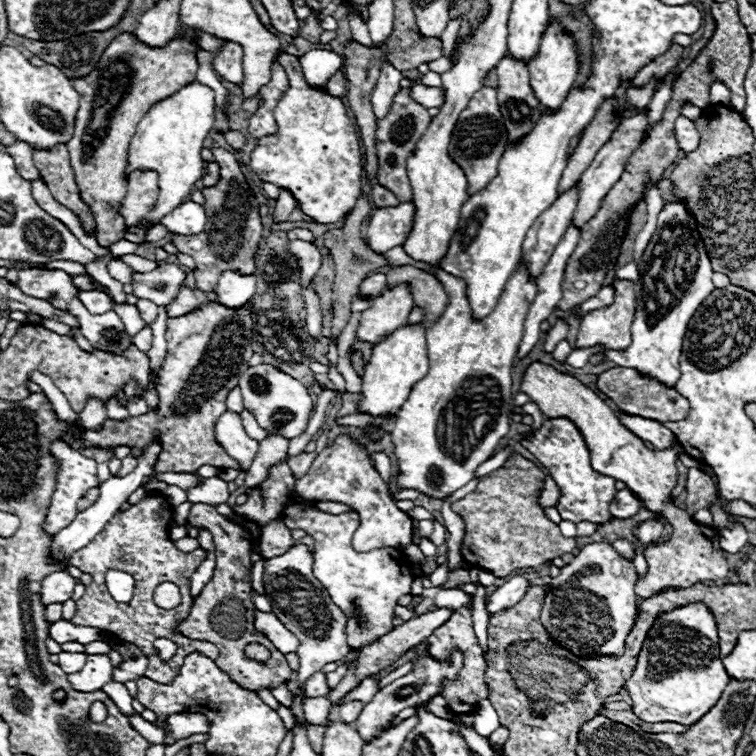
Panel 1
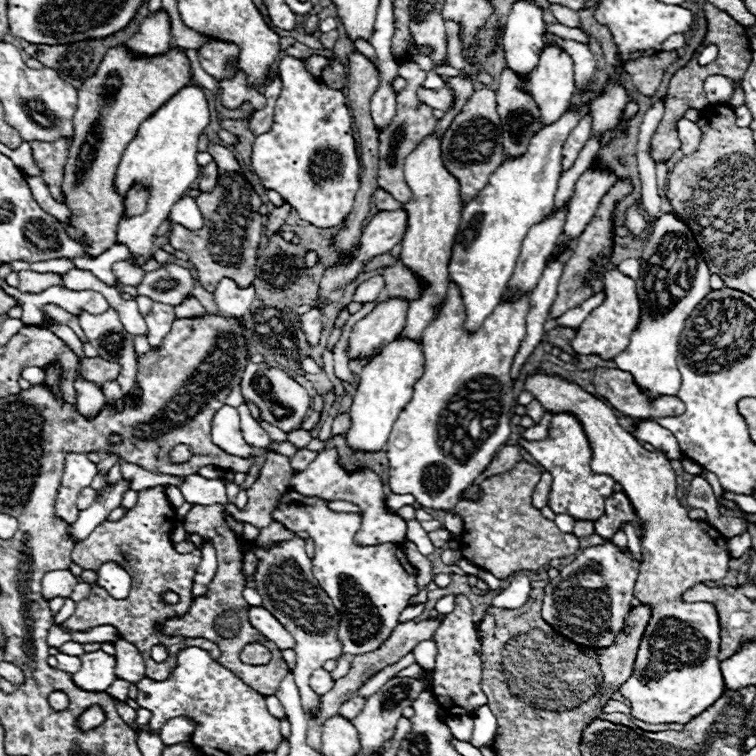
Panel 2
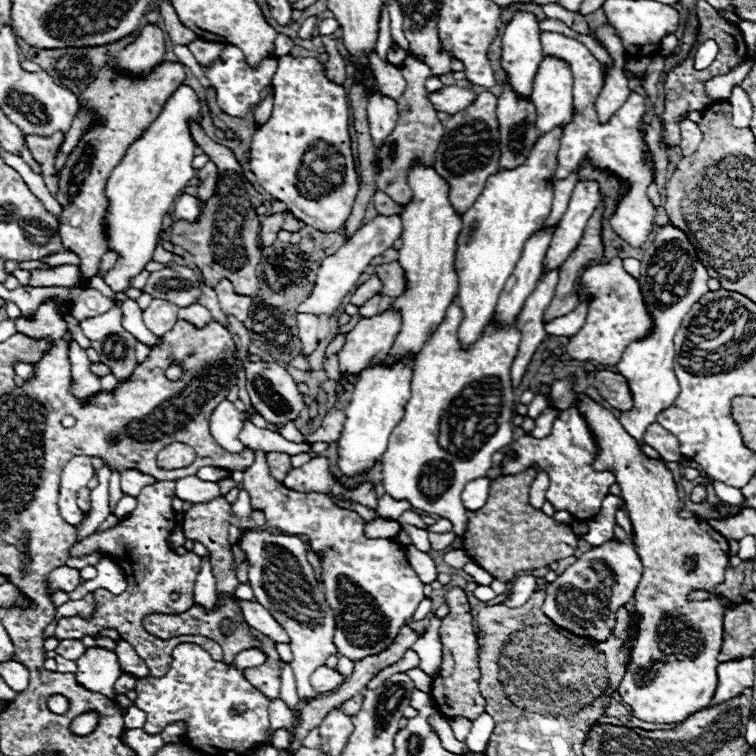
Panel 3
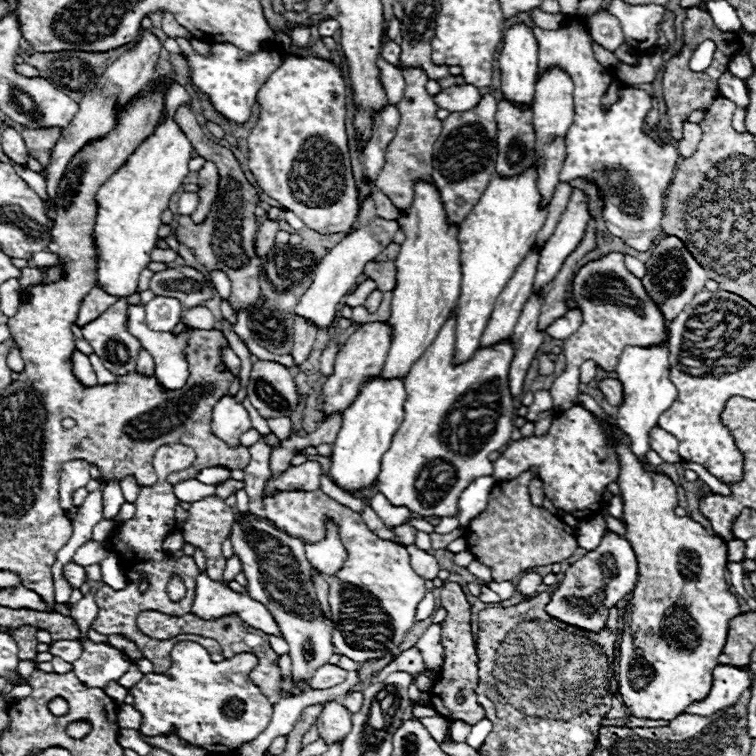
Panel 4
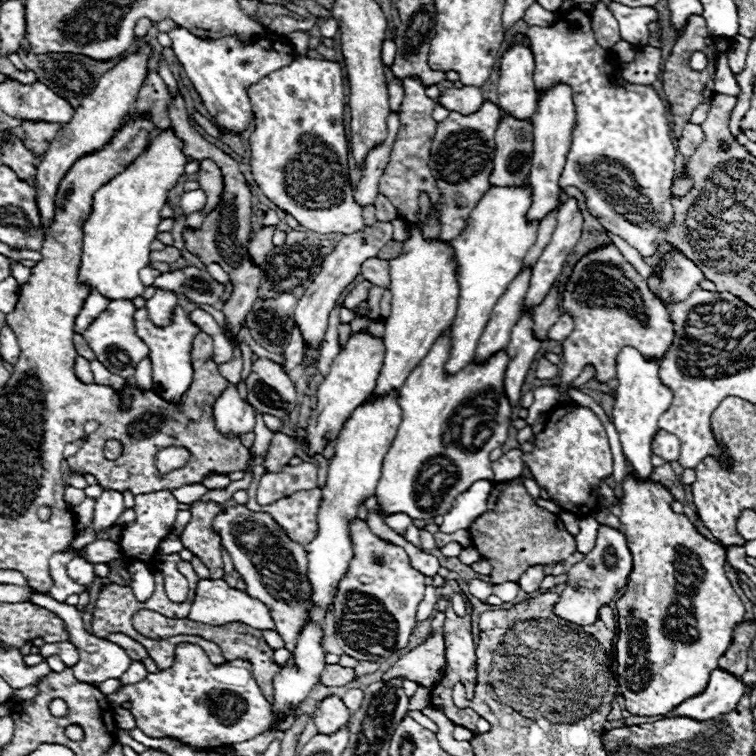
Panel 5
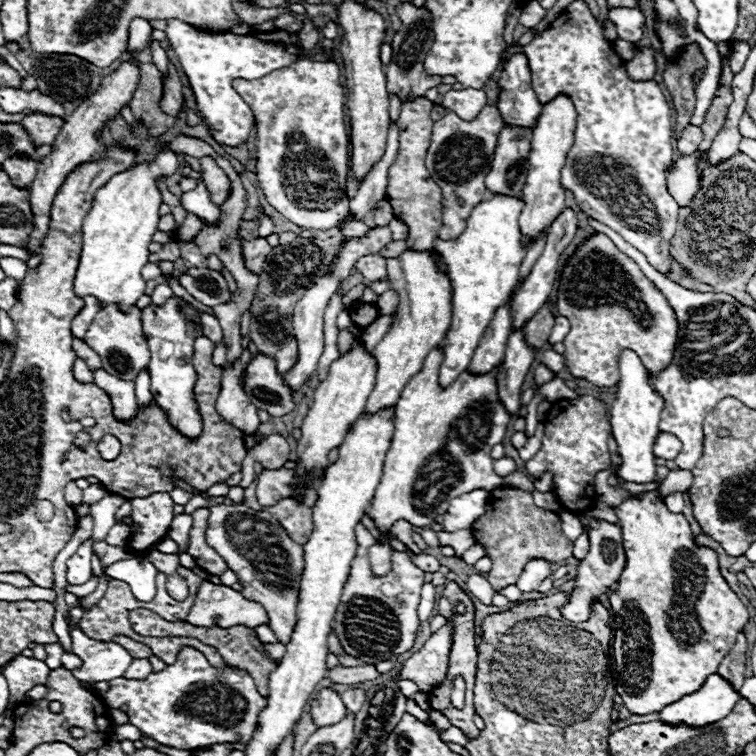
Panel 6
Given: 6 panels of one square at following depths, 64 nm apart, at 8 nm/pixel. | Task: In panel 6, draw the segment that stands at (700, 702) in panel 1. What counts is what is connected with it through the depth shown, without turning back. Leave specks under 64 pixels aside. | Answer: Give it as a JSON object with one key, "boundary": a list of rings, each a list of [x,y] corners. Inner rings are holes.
{"boundary":[[[654,490],[644,498],[628,498],[616,508],[618,524],[622,528],[626,566],[614,592],[608,594],[616,630],[612,640],[614,670],[618,674],[614,678],[614,690],[622,698],[624,706],[638,716],[658,712],[682,696],[700,690],[704,680],[710,674],[716,674],[718,664],[730,652],[738,634],[744,632],[744,626],[750,620],[746,606],[730,590],[718,570],[716,552],[696,546],[684,514],[670,512],[664,500],[658,500],[656,496],[658,492]]]}

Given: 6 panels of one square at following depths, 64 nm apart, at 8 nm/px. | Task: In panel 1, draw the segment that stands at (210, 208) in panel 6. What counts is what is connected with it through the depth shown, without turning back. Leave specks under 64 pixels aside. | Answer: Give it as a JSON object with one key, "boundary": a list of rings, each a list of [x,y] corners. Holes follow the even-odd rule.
{"boundary":[[[186,200],[182,206],[174,208],[168,216],[162,218],[162,222],[170,232],[178,234],[200,234],[206,226],[206,212],[200,204]]]}

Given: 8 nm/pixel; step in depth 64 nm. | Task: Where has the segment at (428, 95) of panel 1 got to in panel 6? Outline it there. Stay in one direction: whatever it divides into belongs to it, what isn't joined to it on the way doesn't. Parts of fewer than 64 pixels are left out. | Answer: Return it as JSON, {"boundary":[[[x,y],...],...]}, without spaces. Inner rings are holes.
{"boundary":[[[476,88],[450,90],[442,98],[442,106],[446,110],[458,114],[462,120],[468,120],[470,122],[486,106],[486,94],[484,94],[484,90],[476,90]]]}

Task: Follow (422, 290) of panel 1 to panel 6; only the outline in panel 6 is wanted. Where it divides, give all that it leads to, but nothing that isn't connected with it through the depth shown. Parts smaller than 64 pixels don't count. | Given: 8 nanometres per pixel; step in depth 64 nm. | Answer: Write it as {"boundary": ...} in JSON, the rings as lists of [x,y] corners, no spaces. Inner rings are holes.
{"boundary":[[[370,254],[366,258],[360,258],[356,262],[356,268],[358,272],[362,272],[362,276],[370,282],[374,280],[380,280],[386,276],[386,258],[378,256],[378,254]]]}

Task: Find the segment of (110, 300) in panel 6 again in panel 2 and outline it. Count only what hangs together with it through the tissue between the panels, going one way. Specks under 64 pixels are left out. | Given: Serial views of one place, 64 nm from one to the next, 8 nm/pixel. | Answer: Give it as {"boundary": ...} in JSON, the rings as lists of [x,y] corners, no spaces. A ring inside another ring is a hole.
{"boundary":[[[184,86],[164,106],[160,106],[158,112],[154,112],[154,116],[142,122],[142,128],[138,130],[136,138],[126,146],[114,176],[114,190],[122,198],[126,198],[128,190],[134,184],[146,186],[150,192],[144,214],[132,218],[122,216],[118,224],[116,244],[124,244],[130,250],[132,266],[140,268],[144,262],[150,260],[158,226],[170,216],[172,206],[186,194],[190,184],[200,176],[200,166],[196,164],[196,146],[208,122],[210,110],[204,92],[196,86]]]}

